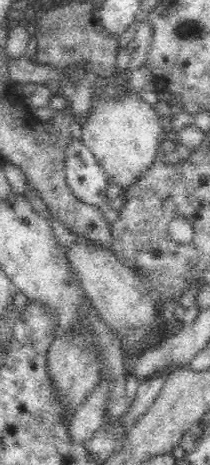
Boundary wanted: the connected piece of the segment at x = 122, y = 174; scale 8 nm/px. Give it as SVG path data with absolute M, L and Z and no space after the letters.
M117 93L89 111L81 141L103 167L107 179L119 189L127 189L147 173L157 157L159 141L163 141L163 127L159 121L161 117L155 113L155 109L145 101L139 101L137 95Z

